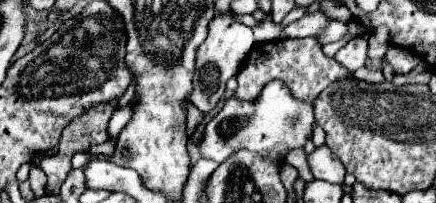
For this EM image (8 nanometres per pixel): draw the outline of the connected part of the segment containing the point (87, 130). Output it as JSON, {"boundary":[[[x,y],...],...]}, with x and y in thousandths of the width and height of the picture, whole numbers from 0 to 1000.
{"boundary":[[[273,488],[245,498],[245,507],[222,507],[213,517],[195,567],[181,567],[149,626],[140,695],[135,695],[135,744],[149,773],[163,773],[177,744],[190,744],[209,704],[241,704],[250,695],[250,586],[259,547],[273,537]]]}

